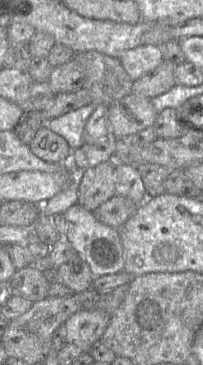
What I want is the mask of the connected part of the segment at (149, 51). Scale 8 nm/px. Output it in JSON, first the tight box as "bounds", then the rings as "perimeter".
{"bounds":[120,45,163,82],"perimeter":[[[157,45],[138,46],[120,56],[120,62],[133,82],[156,69],[163,61],[161,47]]]}

